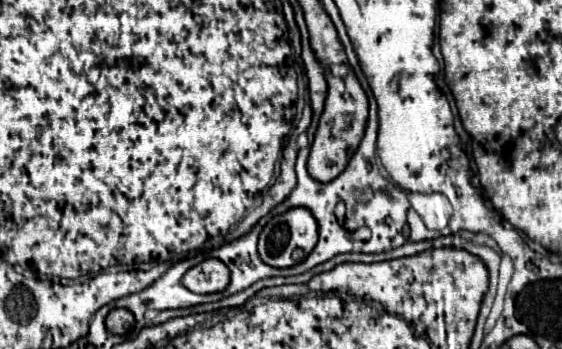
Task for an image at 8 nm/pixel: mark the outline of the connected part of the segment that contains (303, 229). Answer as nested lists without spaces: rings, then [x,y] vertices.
[[[292,208],[280,216],[274,216],[260,232],[258,254],[260,258],[276,268],[288,268],[302,262],[318,242],[318,222],[308,208]]]

